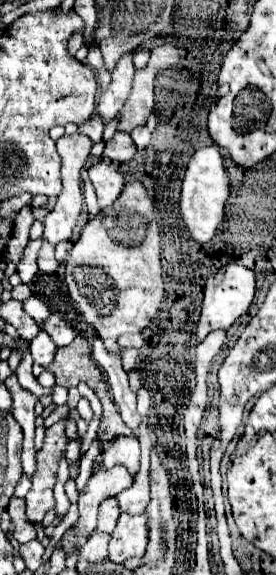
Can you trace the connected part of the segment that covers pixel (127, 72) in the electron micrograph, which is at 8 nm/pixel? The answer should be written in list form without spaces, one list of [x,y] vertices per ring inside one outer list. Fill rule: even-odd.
[[[127,53],[121,63],[117,63],[117,67],[111,73],[111,85],[99,95],[97,101],[97,113],[101,115],[103,123],[109,123],[121,109],[121,105],[127,101],[129,91],[131,91],[131,81],[135,75],[133,69],[133,55],[135,53]]]

